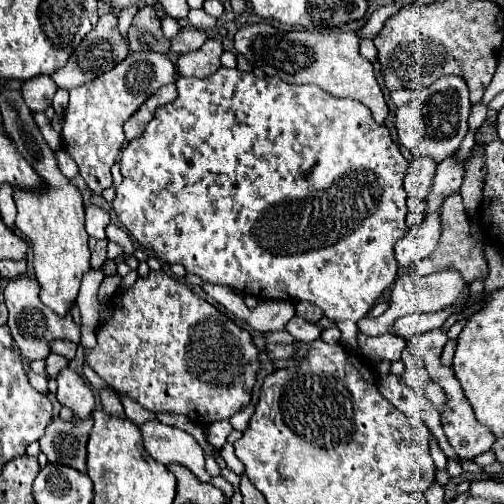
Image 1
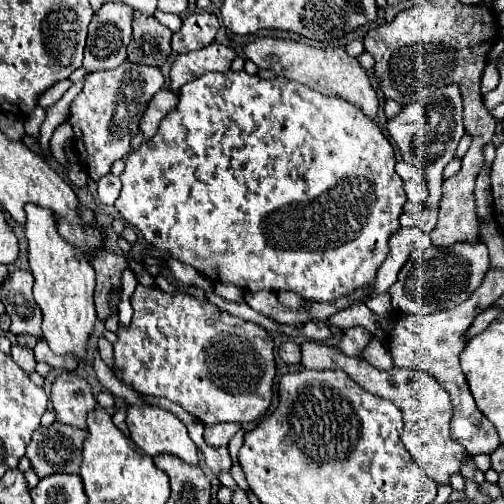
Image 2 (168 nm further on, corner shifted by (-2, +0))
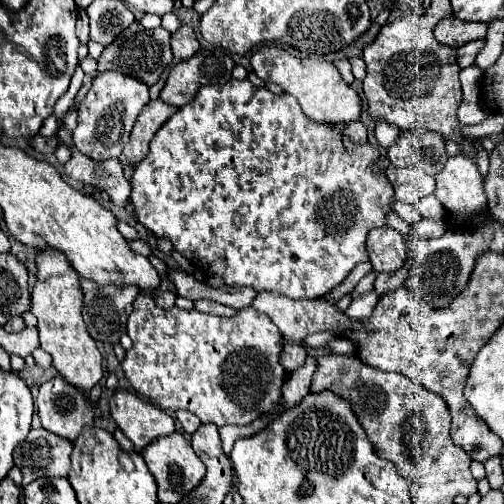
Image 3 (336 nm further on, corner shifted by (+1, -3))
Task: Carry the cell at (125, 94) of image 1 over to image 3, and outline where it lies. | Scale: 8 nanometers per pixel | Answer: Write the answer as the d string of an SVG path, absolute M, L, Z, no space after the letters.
M91 57L83 59L79 65L85 73L93 75L93 85L77 111L77 129L73 131L73 143L83 155L95 161L119 157L123 153L123 147L129 143L129 133L143 105L149 101L149 85L143 85L139 79L133 79L119 71L101 73Z

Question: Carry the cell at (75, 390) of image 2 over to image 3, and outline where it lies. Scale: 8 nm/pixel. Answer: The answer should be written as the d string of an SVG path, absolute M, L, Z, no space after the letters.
M55 375L53 379L45 381L41 387L39 387L39 395L35 399L35 405L37 405L37 413L41 417L41 425L55 433L55 435L61 435L69 441L75 441L83 429L83 425L91 425L93 423L93 403L99 399L101 395L101 387L95 385L91 391L81 391L73 385L69 385L63 377Z

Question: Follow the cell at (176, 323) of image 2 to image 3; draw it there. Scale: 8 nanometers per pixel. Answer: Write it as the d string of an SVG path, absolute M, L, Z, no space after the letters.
M139 295L129 315L127 333L133 339L133 347L121 361L125 377L139 395L165 411L187 409L197 415L201 423L215 423L217 427L249 425L271 411L281 397L285 369L279 363L279 353L283 349L283 337L269 317L257 313L253 307L245 307L229 319L197 313L195 309L183 311L179 307L165 311L157 307L149 295Z

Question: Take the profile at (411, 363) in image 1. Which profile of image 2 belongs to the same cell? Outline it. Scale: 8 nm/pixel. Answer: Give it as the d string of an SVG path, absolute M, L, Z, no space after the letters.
M314 342L302 344L302 356L306 360L306 368L316 368L316 370L342 368L350 378L354 378L354 382L358 382L370 394L376 394L380 398L394 402L402 410L402 418L404 418L404 430L400 434L404 446L412 454L414 462L436 484L450 484L450 476L458 474L460 468L466 464L468 452L464 450L464 446L456 446L454 440L450 438L450 428L448 428L452 418L450 394L432 376L418 370L408 370L408 368L406 370L394 368L394 370L388 370L388 374L384 374L384 370L374 368L362 358L344 356L340 350L336 350L336 346L322 346Z

